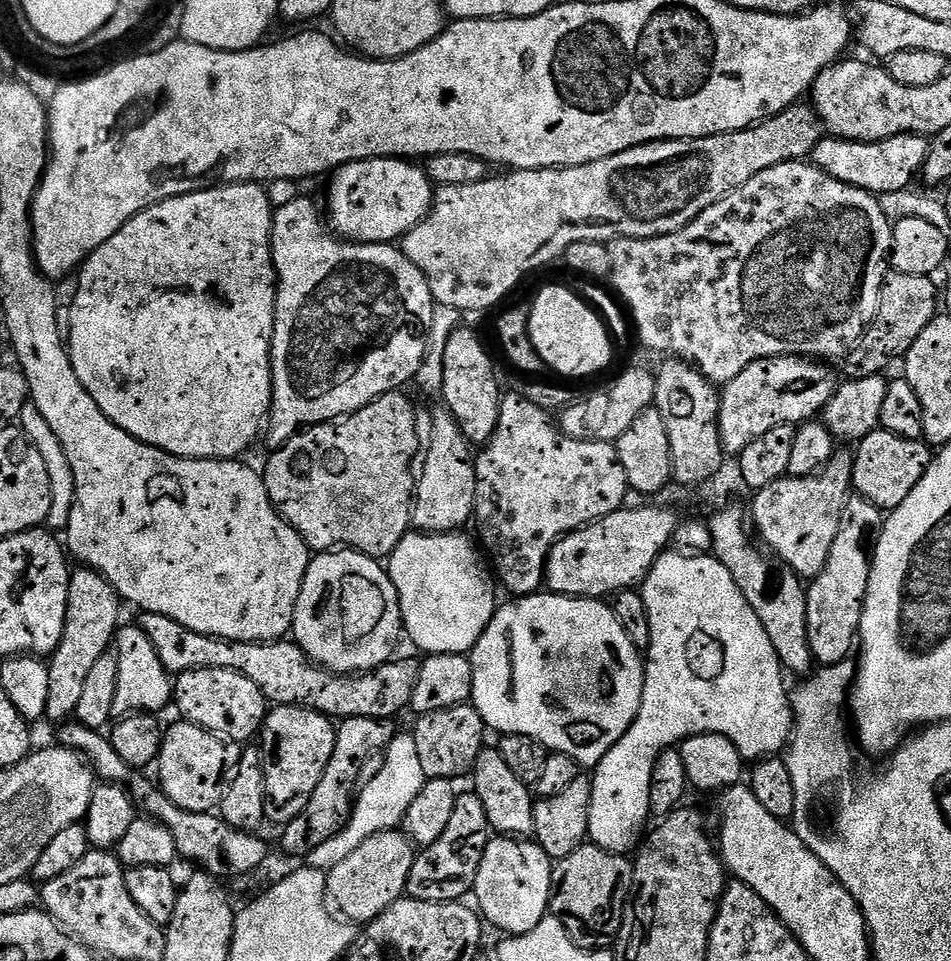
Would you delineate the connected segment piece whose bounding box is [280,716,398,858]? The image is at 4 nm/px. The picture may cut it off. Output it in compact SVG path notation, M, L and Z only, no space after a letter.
M361 716L339 721L334 754L330 754L330 762L326 765L326 774L322 774L322 782L318 782L318 790L314 790L310 802L306 802L306 810L302 810L298 818L283 825L281 832L284 833L280 836L280 844L290 855L308 858L316 847L334 838L346 827L352 816L362 770L368 767L370 754L384 752L391 740L397 736L396 726L390 720Z

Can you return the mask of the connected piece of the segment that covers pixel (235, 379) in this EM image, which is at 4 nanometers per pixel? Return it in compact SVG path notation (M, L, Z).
M221 184L215 188L205 188L202 192L191 192L185 196L175 196L169 200L163 200L161 204L156 204L153 208L140 212L133 220L126 222L126 226L122 226L122 230L118 230L118 234L114 234L114 238L110 238L110 242L98 246L98 250L94 250L79 269L80 285L76 288L76 301L72 304L72 321L69 324L67 321L66 324L66 343L74 366L74 374L78 374L78 382L82 382L82 386L86 386L86 390L90 394L90 398L94 398L98 410L102 410L102 414L110 422L114 422L114 426L126 430L126 434L130 434L135 440L141 440L143 444L160 448L172 456L181 456L187 460L235 460L243 457L243 452L259 436L261 439L262 433L265 431L268 412L272 408L272 335L276 321L276 267L272 261L274 203L272 204L271 198L263 192L264 190L259 184Z

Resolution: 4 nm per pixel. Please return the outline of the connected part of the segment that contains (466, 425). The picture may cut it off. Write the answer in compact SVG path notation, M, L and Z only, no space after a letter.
M461 326L454 331L446 344L441 399L470 444L483 446L491 440L494 430L497 429L502 391L500 392L500 384L485 346L479 336L467 326Z

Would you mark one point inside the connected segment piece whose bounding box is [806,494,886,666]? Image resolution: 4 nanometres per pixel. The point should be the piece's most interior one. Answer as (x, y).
(836, 596)

